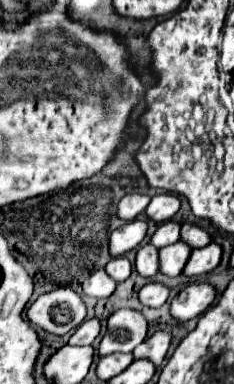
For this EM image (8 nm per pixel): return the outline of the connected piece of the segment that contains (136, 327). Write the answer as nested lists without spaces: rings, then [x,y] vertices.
[[[120,309],[108,317],[108,331],[100,341],[98,355],[130,353],[146,337],[146,319],[142,313],[132,309]]]

